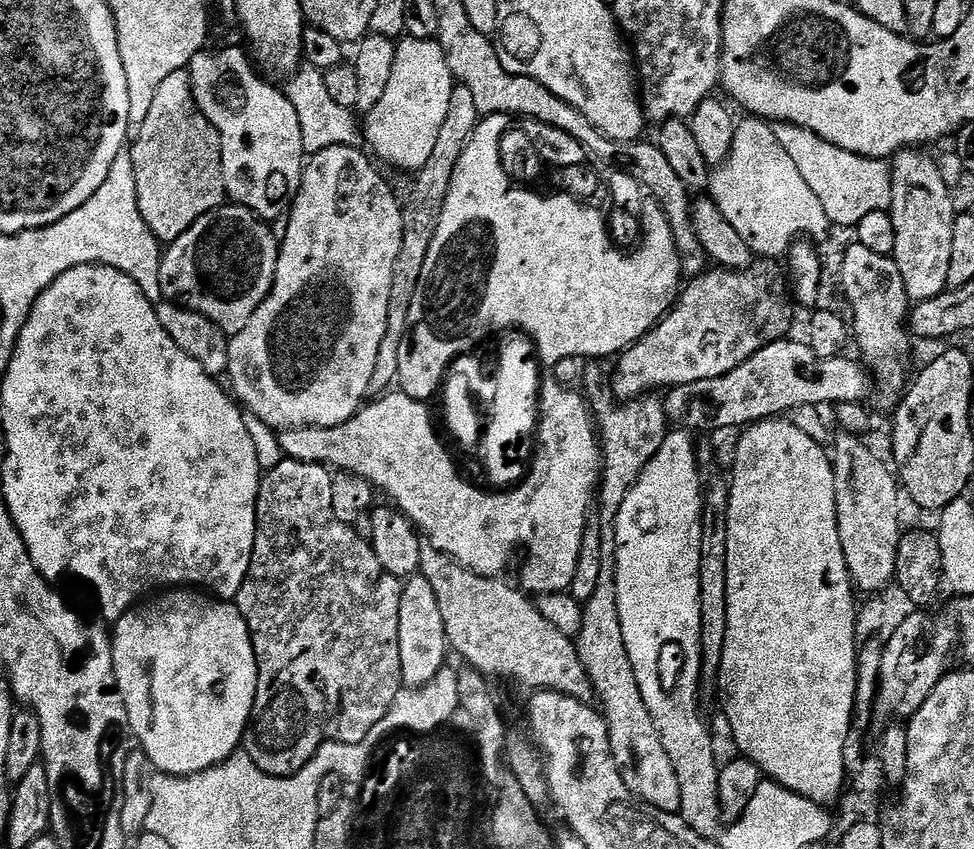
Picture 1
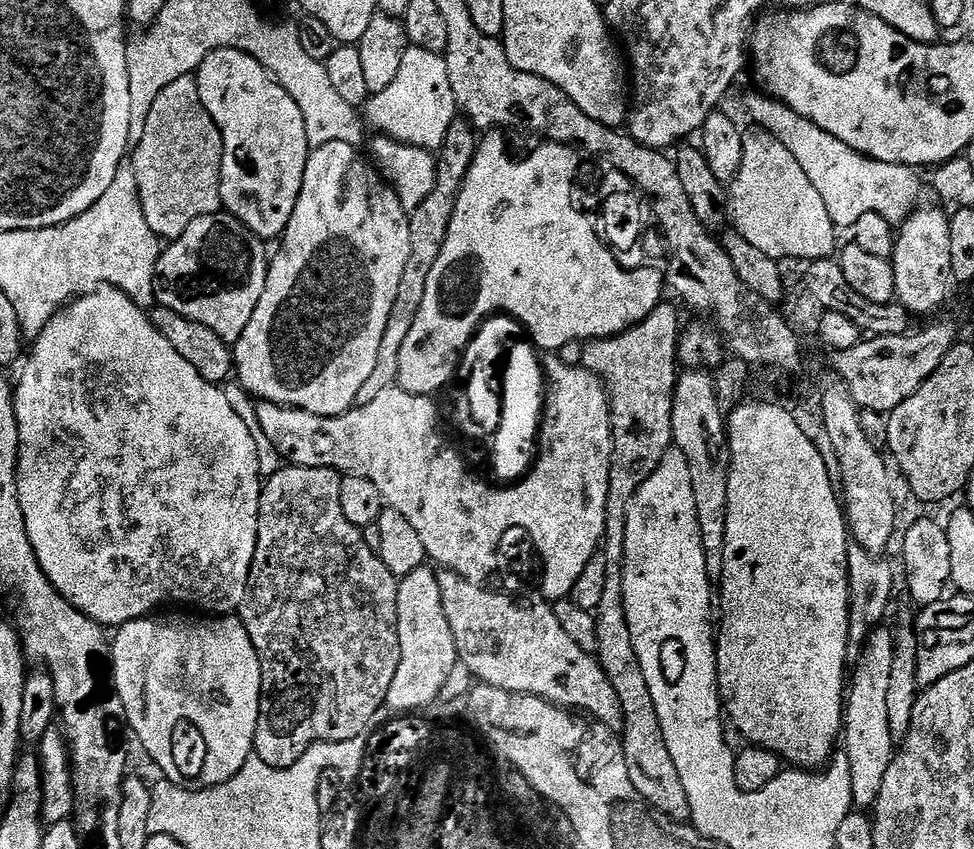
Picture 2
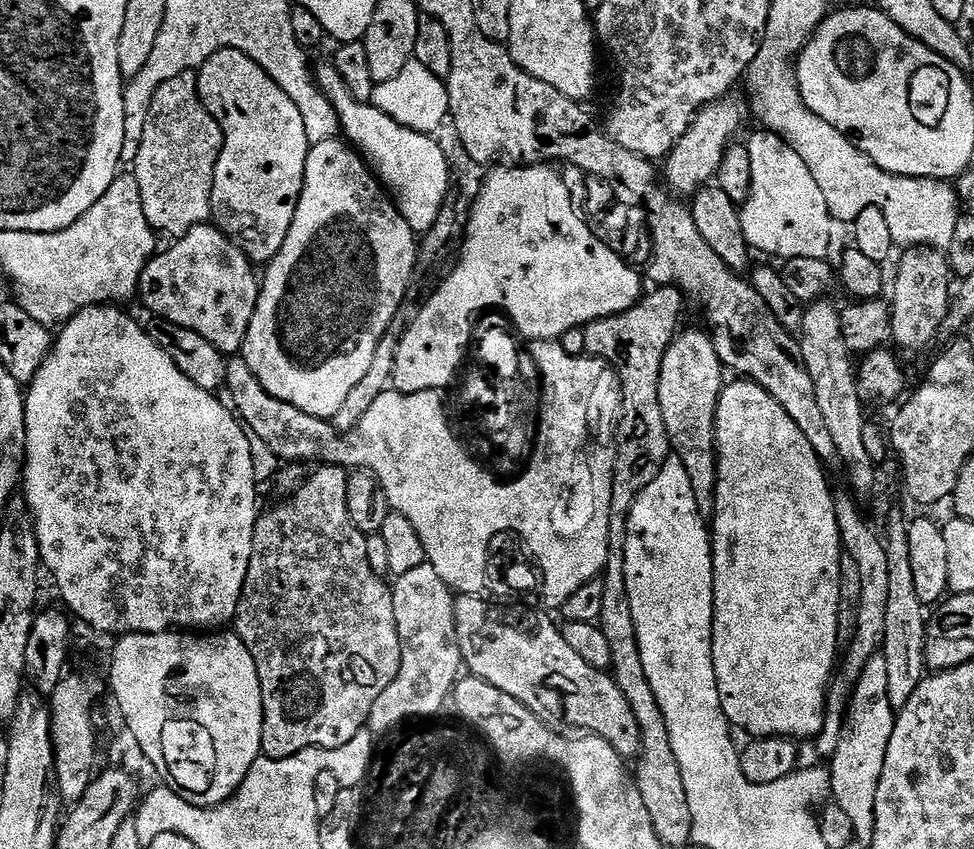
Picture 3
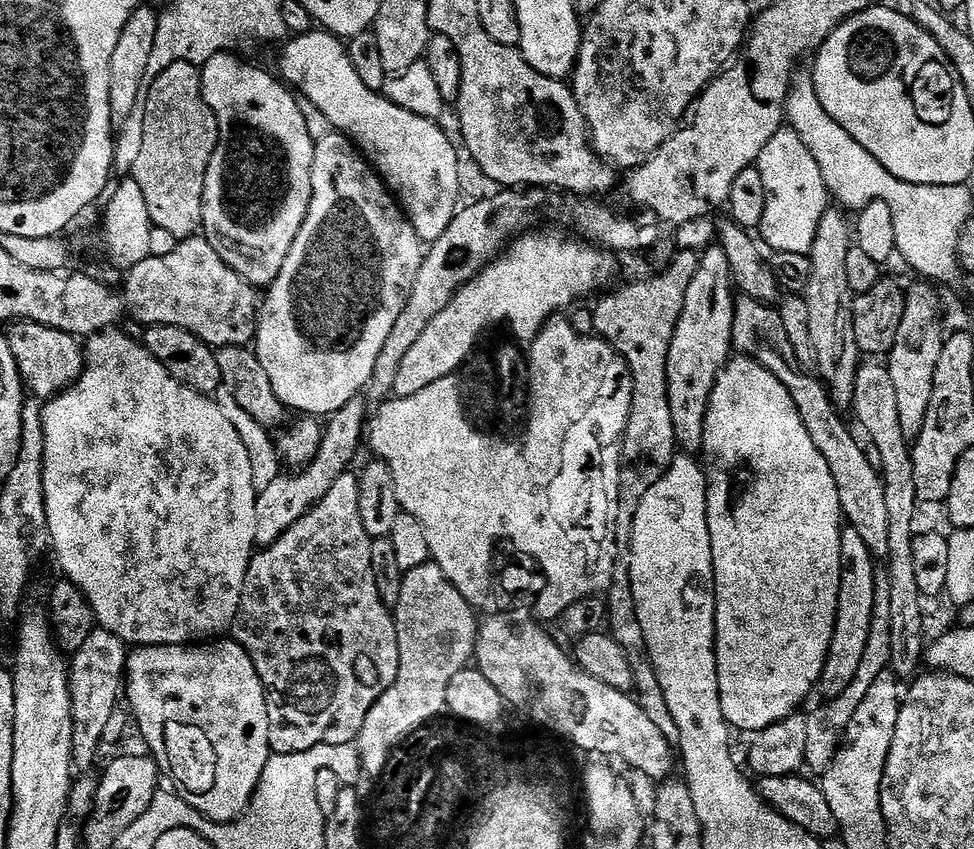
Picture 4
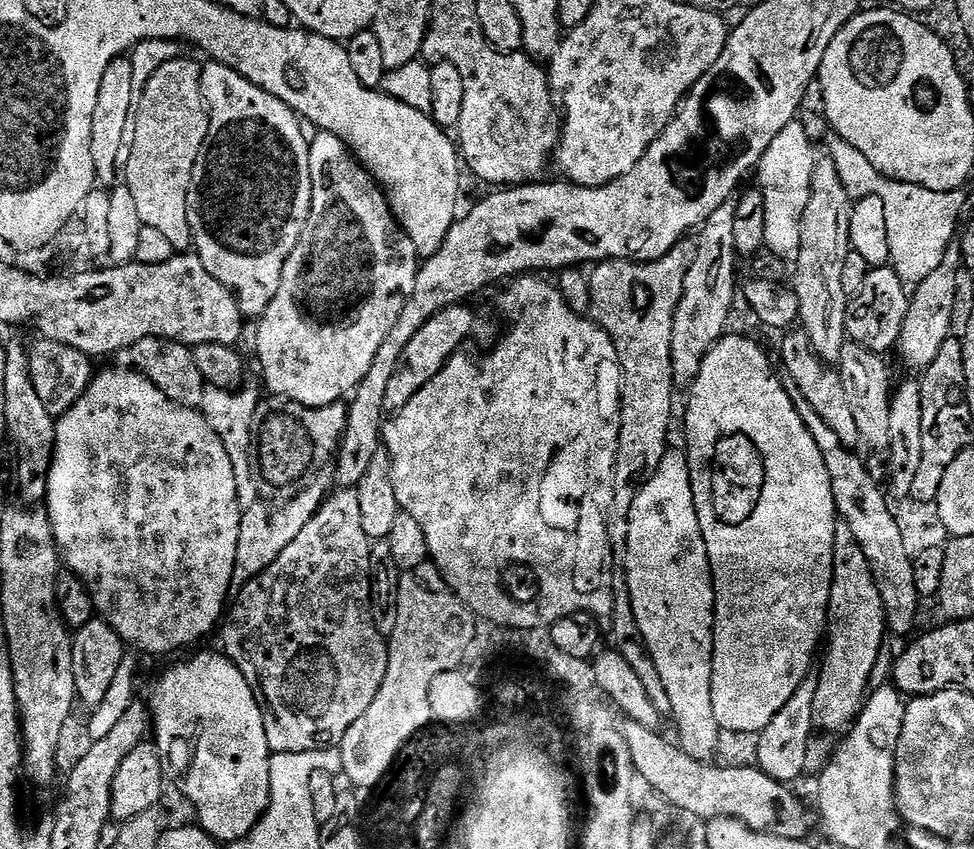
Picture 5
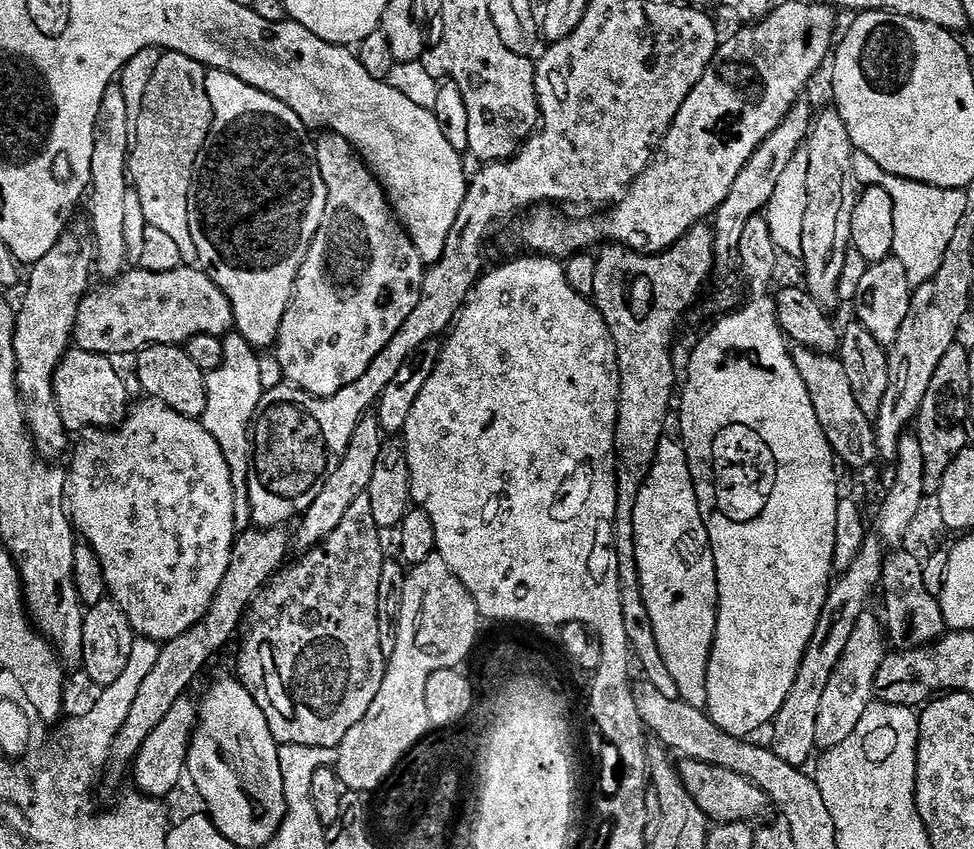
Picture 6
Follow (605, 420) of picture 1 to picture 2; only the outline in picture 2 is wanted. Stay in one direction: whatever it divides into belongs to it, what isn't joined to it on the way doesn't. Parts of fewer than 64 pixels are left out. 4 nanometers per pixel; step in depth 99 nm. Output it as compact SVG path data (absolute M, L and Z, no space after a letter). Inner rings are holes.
M661 302L633 328L627 328L617 336L587 341L580 363L580 367L594 373L604 383L608 390L608 405L612 407L612 465L602 545L602 554L606 558L606 586L594 613L598 626L598 650L595 655L606 678L610 678L610 686L614 686L614 694L618 694L618 702L622 704L622 743L630 782L634 782L634 790L638 790L649 808L673 822L689 819L690 802L686 798L682 778L678 778L678 769L670 758L670 750L666 750L666 738L662 738L654 698L650 698L650 686L646 686L646 674L642 674L642 666L630 638L624 609L624 543L626 514L634 494L642 482L658 470L658 462L662 462L668 449L673 447L672 395L676 393L678 379L681 331L679 314L668 302Z

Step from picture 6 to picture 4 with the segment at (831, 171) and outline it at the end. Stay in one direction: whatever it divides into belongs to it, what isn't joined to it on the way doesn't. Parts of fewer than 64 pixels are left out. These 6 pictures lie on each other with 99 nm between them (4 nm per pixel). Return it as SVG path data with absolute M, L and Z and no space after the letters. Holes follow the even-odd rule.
M828 210L818 223L817 237L814 238L810 253L810 278L807 288L802 293L810 306L810 342L814 368L828 390L828 397L840 410L851 409L854 402L856 369L862 360L852 325L854 294L846 282L846 254L849 247L850 220L840 212Z

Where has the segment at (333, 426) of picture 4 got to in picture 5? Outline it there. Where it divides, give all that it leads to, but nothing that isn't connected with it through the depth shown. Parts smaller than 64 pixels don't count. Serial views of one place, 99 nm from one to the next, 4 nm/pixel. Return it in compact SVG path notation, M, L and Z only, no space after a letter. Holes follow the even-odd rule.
M325 470L292 494L297 496L290 497L285 504L252 504L249 508L247 505L240 517L238 554L232 575L233 581L243 586L250 583L258 574L262 574L262 570L266 570L266 566L270 566L270 562L274 562L274 558L278 558L278 554L282 554L282 550L286 550L286 546L290 546L290 542L298 538L298 533L310 523L310 518L318 514L333 488L333 473Z

